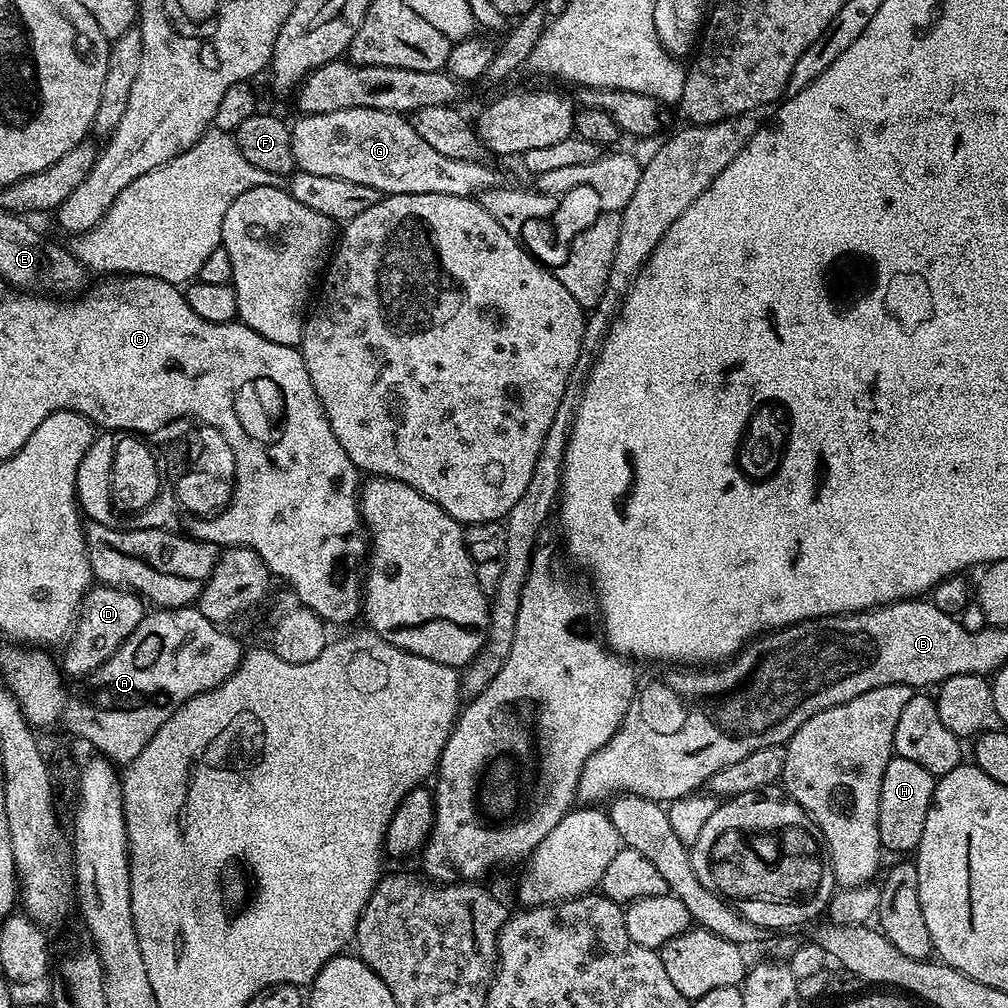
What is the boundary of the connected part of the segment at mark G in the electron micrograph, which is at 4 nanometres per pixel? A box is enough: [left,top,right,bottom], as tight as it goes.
[290,108,502,197]

